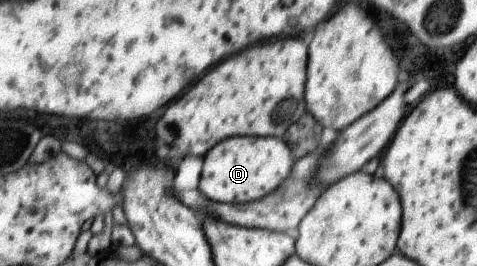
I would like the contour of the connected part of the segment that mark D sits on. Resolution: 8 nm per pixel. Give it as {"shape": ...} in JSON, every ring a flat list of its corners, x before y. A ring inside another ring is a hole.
{"shape":[[235,137,223,139,211,155,203,155,198,191,211,201,242,204,259,201,273,191,289,175,293,159,281,138]]}

